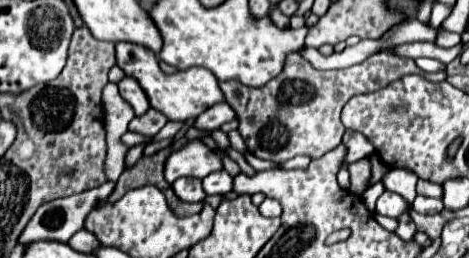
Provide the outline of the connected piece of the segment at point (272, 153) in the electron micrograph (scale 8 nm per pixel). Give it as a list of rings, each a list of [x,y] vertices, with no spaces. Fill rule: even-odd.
[[[392,50],[374,54],[368,60],[344,70],[316,70],[298,52],[292,52],[290,56],[286,56],[284,70],[266,86],[250,88],[238,84],[236,80],[226,80],[220,82],[220,88],[226,102],[236,112],[236,118],[240,122],[238,132],[242,134],[246,148],[256,158],[284,162],[302,154],[316,160],[342,142],[342,134],[346,128],[340,120],[340,112],[352,96],[380,90],[406,74],[420,74],[430,82],[442,82],[447,78],[446,70],[424,72],[416,66],[414,60],[398,58],[392,54]]]

